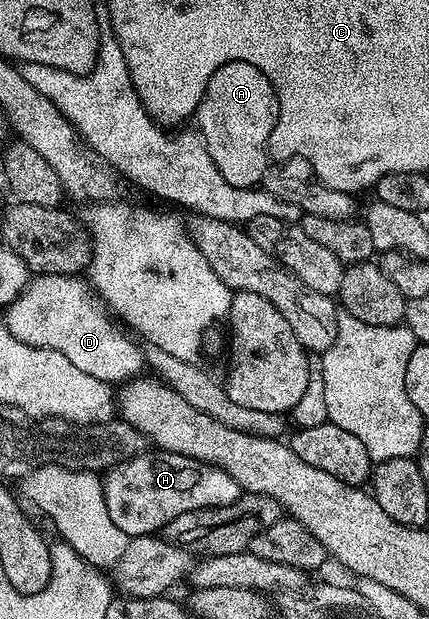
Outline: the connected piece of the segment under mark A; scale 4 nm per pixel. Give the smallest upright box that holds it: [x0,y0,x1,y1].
[194,62,280,189]

